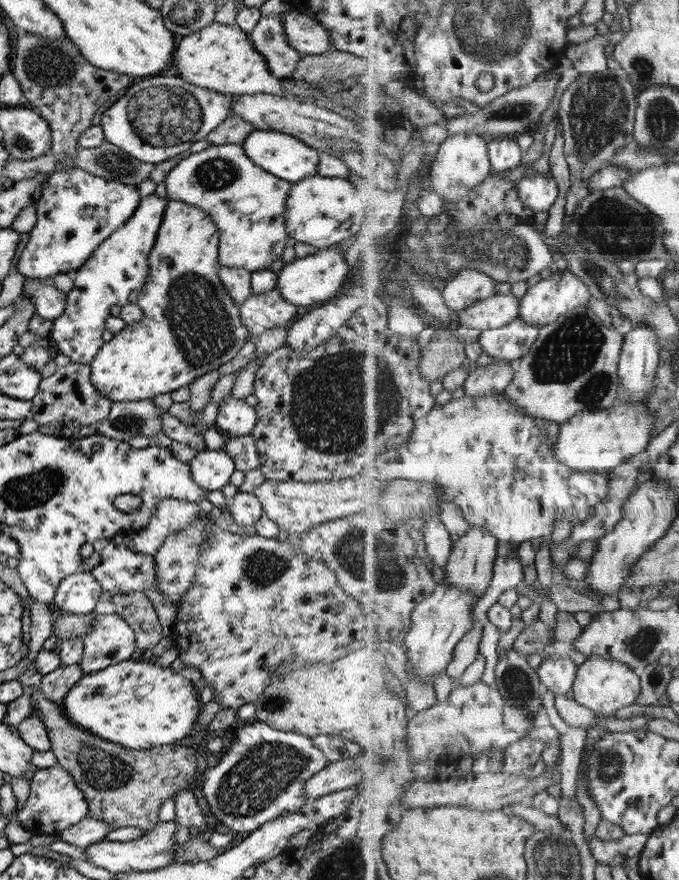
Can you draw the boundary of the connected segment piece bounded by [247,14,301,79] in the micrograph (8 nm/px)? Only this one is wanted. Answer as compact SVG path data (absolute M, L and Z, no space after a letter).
M281 15L261 16L247 37L264 58L268 72L277 79L291 79L300 54L285 40Z

